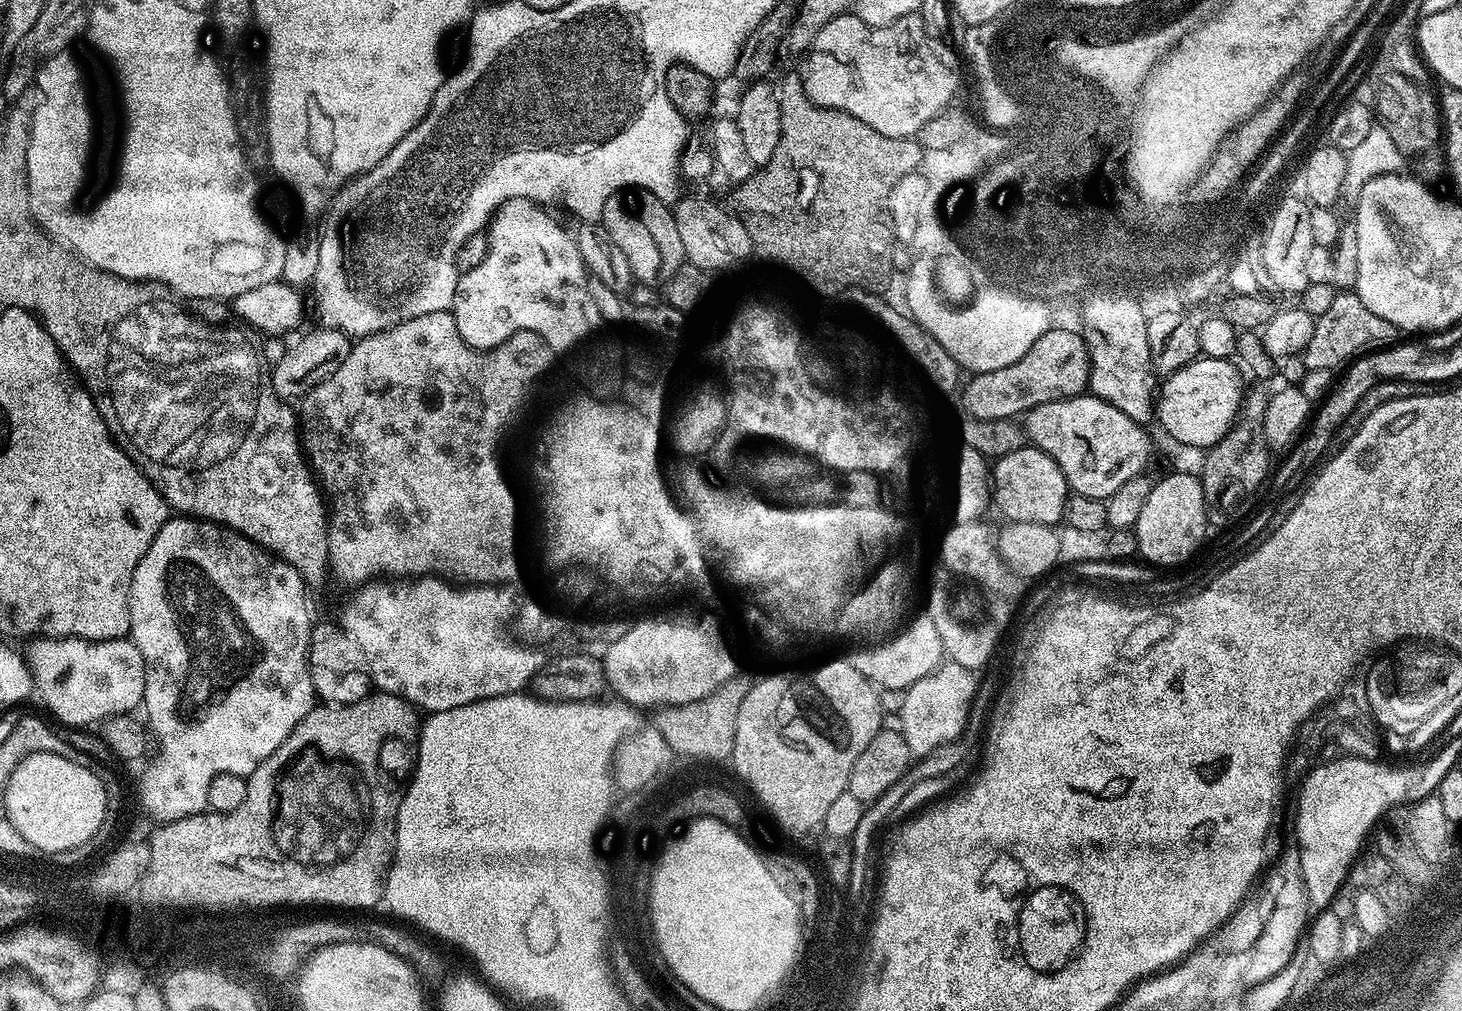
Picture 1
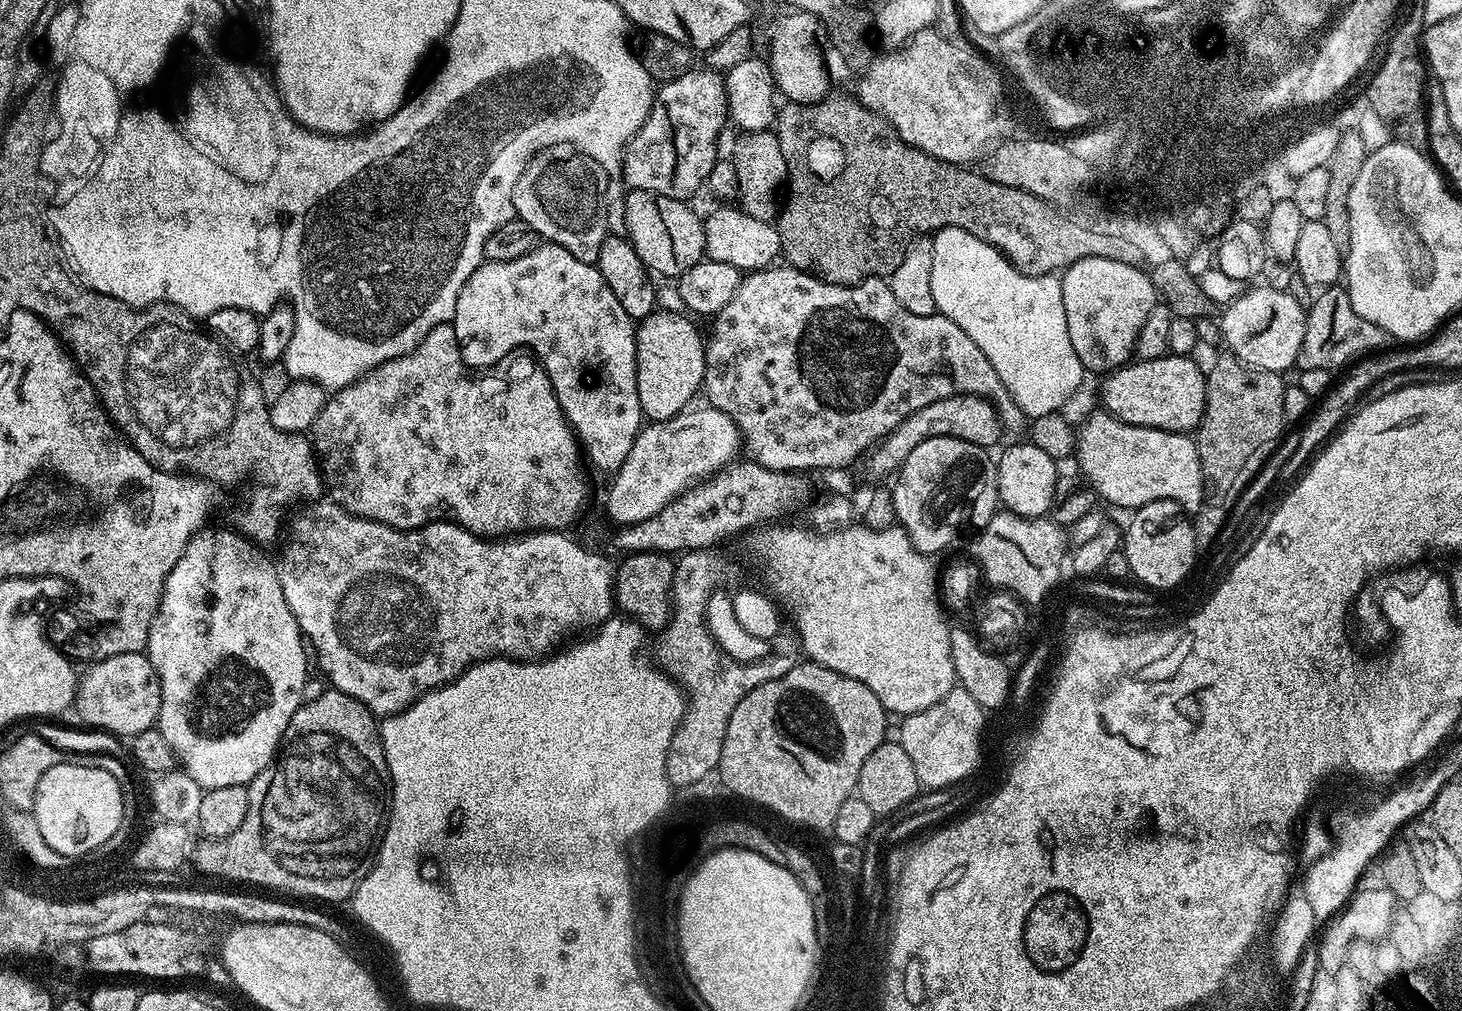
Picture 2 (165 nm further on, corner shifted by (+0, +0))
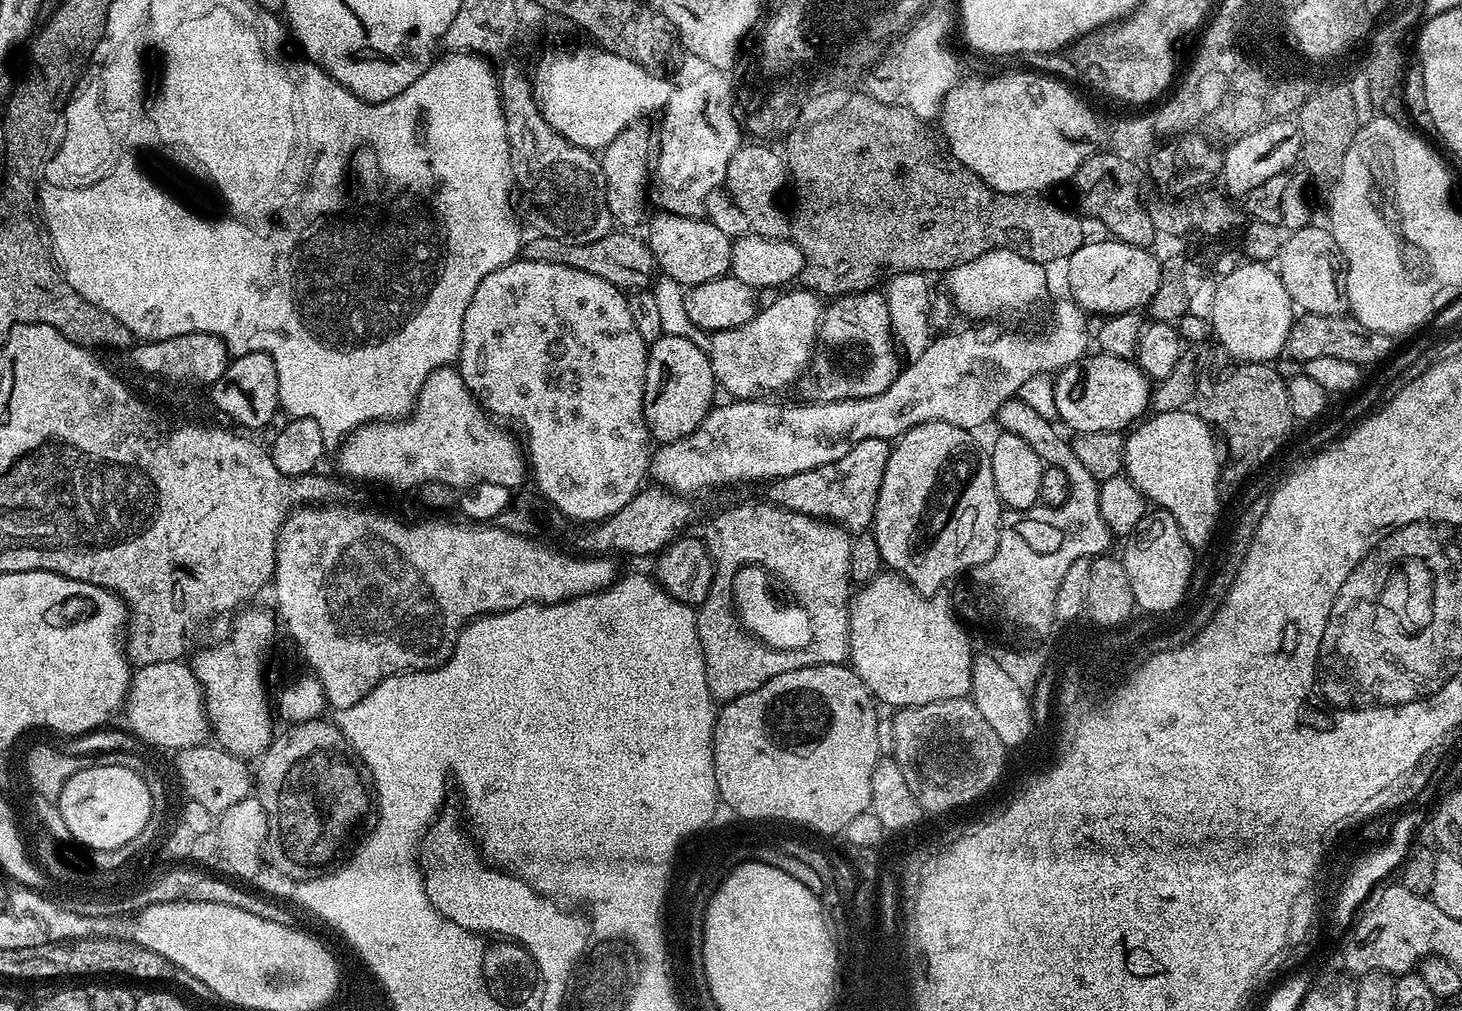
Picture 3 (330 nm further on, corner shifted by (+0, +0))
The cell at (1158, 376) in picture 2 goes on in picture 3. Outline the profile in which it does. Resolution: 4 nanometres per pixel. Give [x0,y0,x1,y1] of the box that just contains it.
[1054,354,1153,433]

